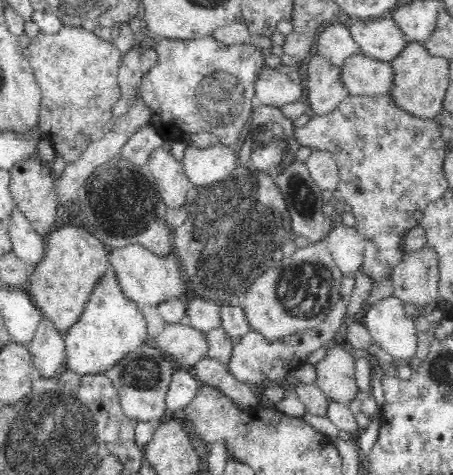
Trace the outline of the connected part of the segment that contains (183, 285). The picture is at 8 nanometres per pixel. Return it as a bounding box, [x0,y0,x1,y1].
[109,243,189,339]

